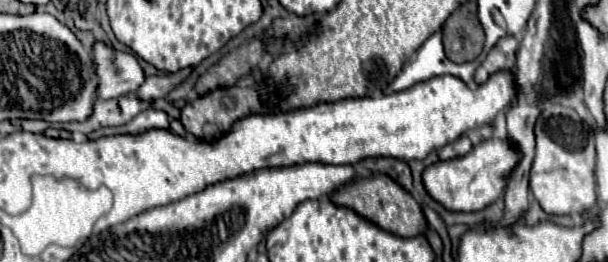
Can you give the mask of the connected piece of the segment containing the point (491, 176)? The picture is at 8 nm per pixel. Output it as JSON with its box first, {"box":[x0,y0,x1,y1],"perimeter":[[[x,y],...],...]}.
{"box":[421,139,519,211],"perimeter":[[[487,139],[475,145],[467,155],[455,157],[449,161],[439,161],[427,167],[421,175],[421,181],[431,195],[433,201],[441,203],[449,211],[479,211],[491,205],[503,191],[507,183],[507,175],[519,161],[519,153],[509,147],[507,141],[501,139]]]}

